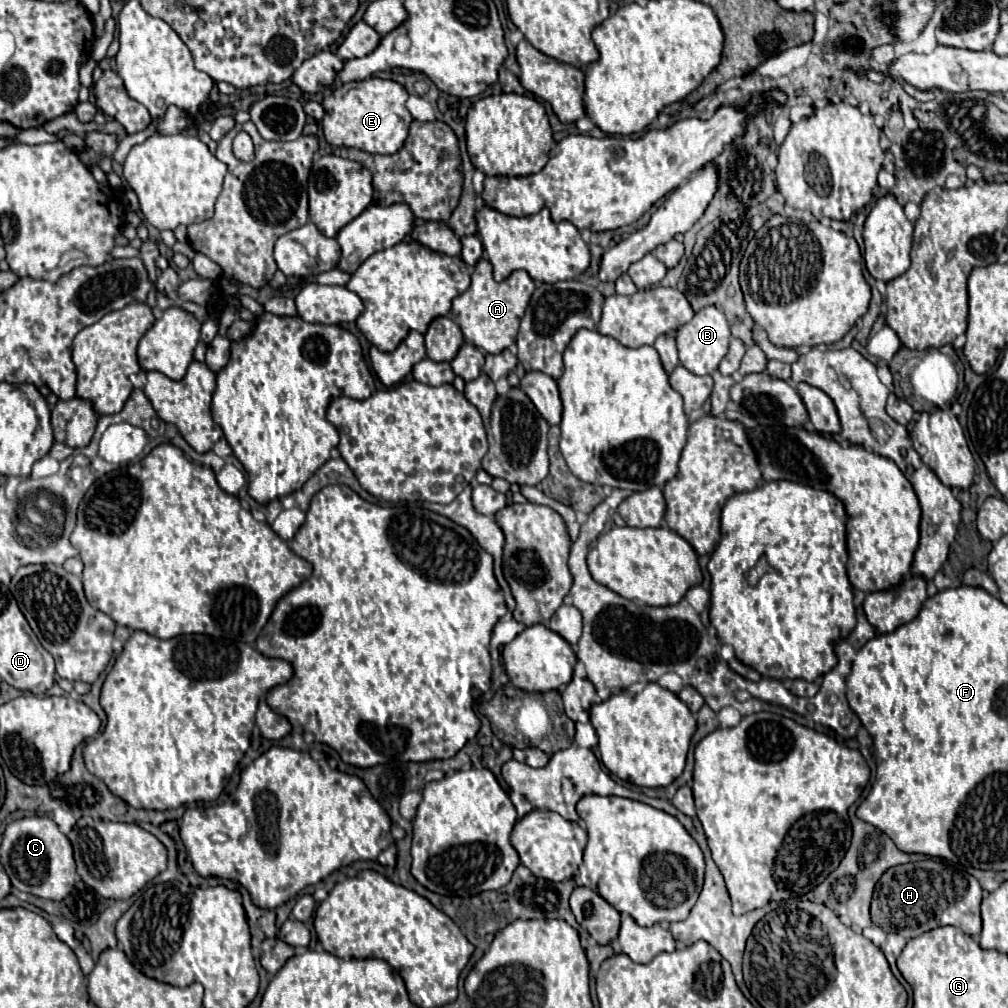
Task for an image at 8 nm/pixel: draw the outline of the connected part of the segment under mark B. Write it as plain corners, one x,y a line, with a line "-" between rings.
714,305
696,311
694,317
676,331
676,347
678,347
680,365
684,365
694,375
710,375
712,371
718,369
718,363
724,359
730,337
732,337
730,327
722,311
718,311

